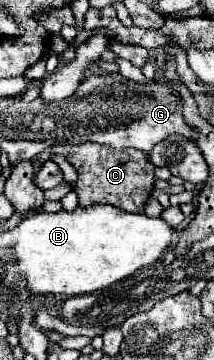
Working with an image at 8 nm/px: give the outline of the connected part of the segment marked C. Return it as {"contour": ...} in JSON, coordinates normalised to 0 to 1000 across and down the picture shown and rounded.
{"contour":[[[388,397],[388,403],[257,403],[238,408],[248,431],[294,431],[369,481],[369,503],[350,531],[369,542],[369,569],[416,575],[444,564],[509,564],[575,586],[668,592],[687,553],[715,536],[715,469],[724,458],[696,447],[678,419],[650,414],[528,414],[481,408],[463,397]]]}

